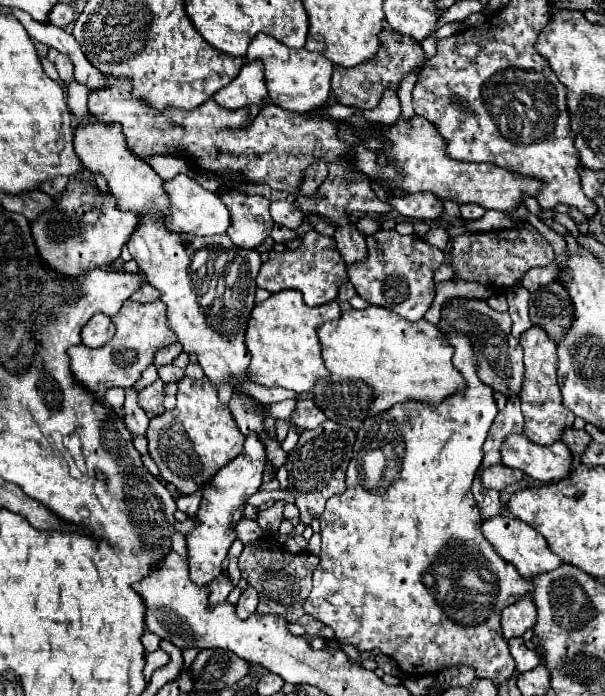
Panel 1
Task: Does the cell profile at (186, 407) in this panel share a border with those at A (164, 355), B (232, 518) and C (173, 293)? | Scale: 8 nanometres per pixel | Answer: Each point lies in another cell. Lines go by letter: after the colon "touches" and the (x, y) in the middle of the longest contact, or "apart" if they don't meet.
A: apart
B: touches (227, 463)
C: touches (210, 381)

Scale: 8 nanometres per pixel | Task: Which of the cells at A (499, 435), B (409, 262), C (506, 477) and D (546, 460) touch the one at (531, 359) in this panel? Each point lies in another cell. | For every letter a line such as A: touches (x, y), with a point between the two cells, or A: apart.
A: touches (523, 414)
B: apart
C: apart
D: touches (539, 444)

